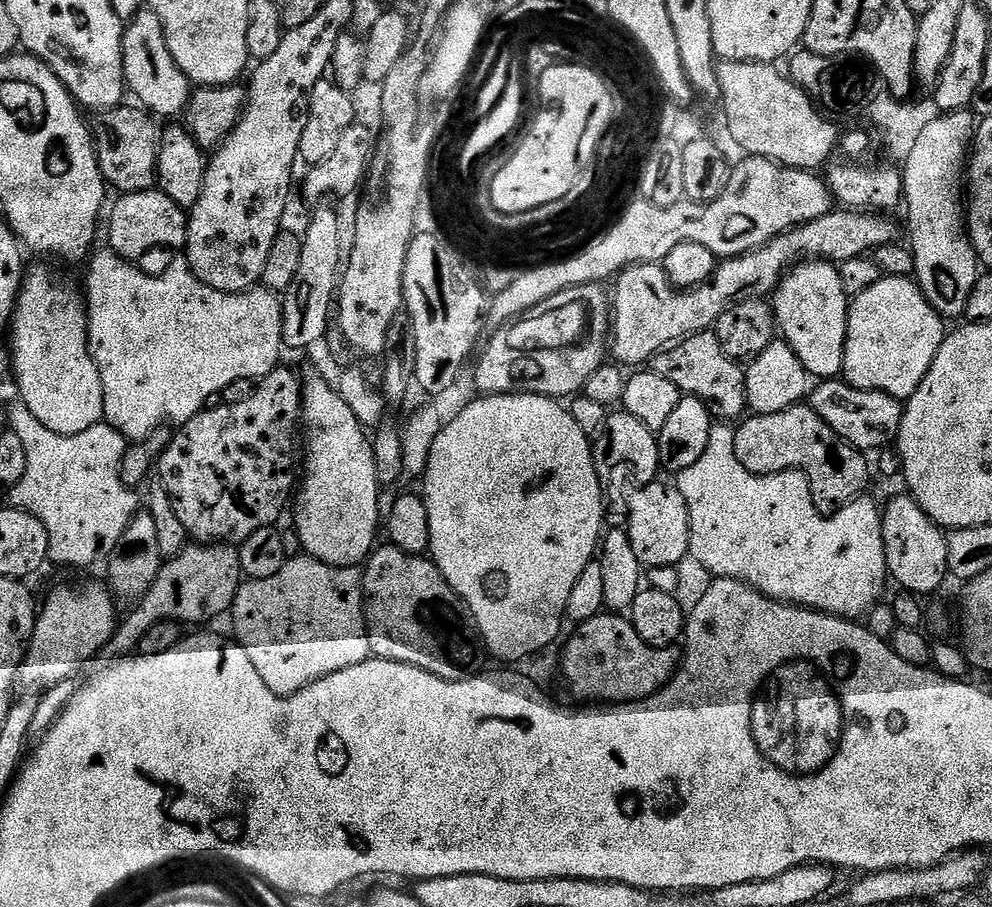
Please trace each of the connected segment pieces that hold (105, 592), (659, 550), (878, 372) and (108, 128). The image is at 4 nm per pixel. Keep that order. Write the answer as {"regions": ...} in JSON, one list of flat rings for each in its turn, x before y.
{"regions":[[[103,583,88,584,77,594,72,588,56,588,48,596,48,601,43,601,36,618,36,628,32,632,32,640,24,661,20,663,19,687,32,694,40,694,59,684,68,684,71,676,83,666,87,660,96,660,106,642,115,634,118,627,116,604,111,591]],[[653,482,637,487,631,493,631,495,633,494,632,501,628,504,626,531,629,536,630,545,634,548,635,557,638,558,640,565,643,565,648,570,658,567,677,567,689,555,690,514,686,506,686,498,682,498,682,494,677,490,675,483,660,483]],[[884,276,870,290,851,297,844,347,845,384,858,390,884,392,904,402,926,378,946,335,945,321,930,306,915,279]],[[119,106,101,111,94,120,94,143,100,173,105,181,117,188,117,193,151,192,157,187,156,163,160,157,161,129,143,107]]]}

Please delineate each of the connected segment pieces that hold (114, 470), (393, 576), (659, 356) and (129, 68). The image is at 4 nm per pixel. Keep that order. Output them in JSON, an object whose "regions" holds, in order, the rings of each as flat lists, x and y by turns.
{"regions":[[[13,399,13,404,7,405,8,427,26,449,26,474,22,474,22,482,11,485,7,489,7,503,14,508,21,508,23,512,34,514,42,526,46,526,48,535,48,558,54,565,61,564,64,568,88,568,111,556,112,551,118,546,122,534,130,526,132,517,138,511,136,505,137,493,127,488,120,477,120,463,124,451,130,446,122,433,114,430,106,422,90,426,90,430,82,430,82,434,54,434,24,405,23,400]],[[391,546,383,547,377,547,362,568,364,621,368,627,372,656,421,668,443,680,466,680,477,675,476,663,480,660,481,649,478,647,478,633,464,601,456,595,431,559,411,556]],[[715,331,696,332,692,336,685,336,683,340,677,340,663,352,657,352,650,361,650,371,674,382,683,395,701,400,717,421,739,421,748,408,745,369,730,359,726,350,722,350,722,342,718,342]],[[142,10,127,21,122,42,122,54,124,55,124,82,127,91,131,95,133,92,141,100,137,101,149,113,157,117,179,117,185,106,188,105,190,81,186,74,182,74,182,70,174,62,166,46,166,38,158,14,150,10]]]}

